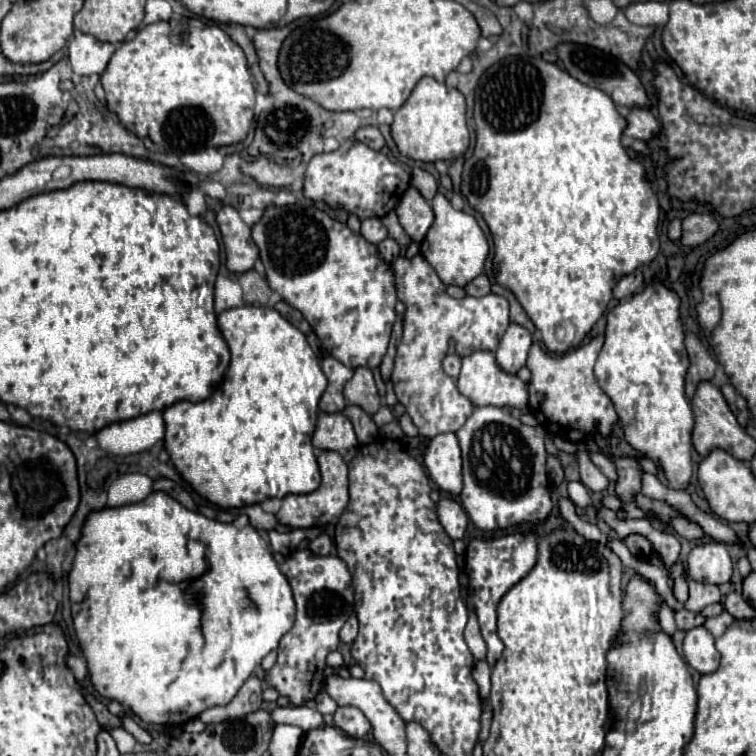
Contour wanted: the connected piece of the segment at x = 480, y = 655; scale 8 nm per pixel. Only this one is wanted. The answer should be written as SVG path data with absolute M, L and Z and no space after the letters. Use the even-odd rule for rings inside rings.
M469 611L469 623L467 623L467 627L465 627L465 641L467 641L469 649L471 649L471 655L473 655L477 661L485 659L485 651L487 651L487 649L485 649L485 641L483 641L483 637L481 637L479 623L477 623L477 617L475 617L473 611Z

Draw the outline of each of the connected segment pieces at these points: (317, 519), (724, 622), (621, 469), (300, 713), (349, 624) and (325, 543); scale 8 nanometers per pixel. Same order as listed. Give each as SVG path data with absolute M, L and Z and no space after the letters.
M321 451L317 457L320 474L323 479L317 491L307 495L287 495L281 499L281 509L277 513L277 521L281 525L293 527L293 529L305 529L313 525L329 525L333 523L345 509L349 501L347 493L347 463L341 459L335 451Z
M723 611L716 617L707 618L707 621L705 621L705 627L707 627L714 637L720 637L734 621L735 618L732 615L727 611Z
M611 457L617 469L617 483L615 493L621 501L621 509L617 511L619 519L643 519L645 513L637 507L635 497L641 489L641 467L635 459L623 459L623 457Z
M277 707L275 711L271 711L271 719L273 723L291 723L301 727L303 731L311 731L311 729L323 729L323 725L327 725L325 717L311 709L311 707Z
M353 613L353 615L345 621L345 625L343 625L343 629L341 629L341 641L343 641L343 643L353 643L355 637L357 637L357 617L355 617L355 613Z
M321 533L319 537L315 537L315 539L309 543L309 549L311 549L315 555L329 555L331 545L333 545L331 537L329 537L327 533Z

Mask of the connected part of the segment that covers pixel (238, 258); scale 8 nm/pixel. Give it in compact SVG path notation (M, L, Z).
M223 205L217 213L217 225L227 253L227 269L231 273L245 273L253 269L253 263L259 259L259 249L251 239L251 227L243 223L237 209Z

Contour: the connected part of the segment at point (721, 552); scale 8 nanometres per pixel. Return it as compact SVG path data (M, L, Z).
M723 543L695 545L687 555L687 573L693 581L721 585L731 579L733 563Z

